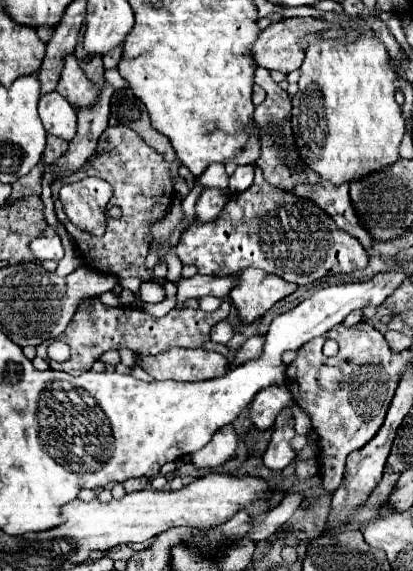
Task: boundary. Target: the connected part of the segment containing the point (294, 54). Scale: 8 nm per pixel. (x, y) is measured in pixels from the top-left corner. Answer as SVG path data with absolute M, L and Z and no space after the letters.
M293 17L269 25L253 43L253 63L285 75L299 69L305 57L299 37L301 33L309 33L309 29L317 29L315 17Z

